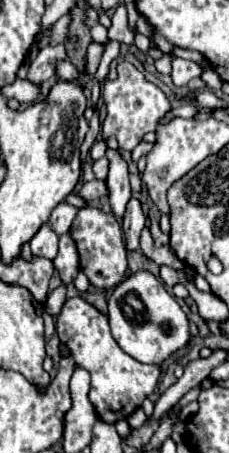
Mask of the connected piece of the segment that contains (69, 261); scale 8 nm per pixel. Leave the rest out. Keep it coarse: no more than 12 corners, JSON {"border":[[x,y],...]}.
{"border":[[60,235],[60,249],[52,263],[64,283],[80,271],[76,243]]}

